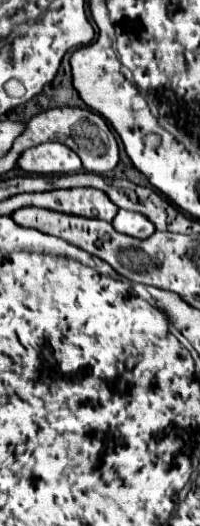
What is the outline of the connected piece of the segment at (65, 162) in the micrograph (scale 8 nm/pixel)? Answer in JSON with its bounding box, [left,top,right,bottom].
[19,143,81,175]

